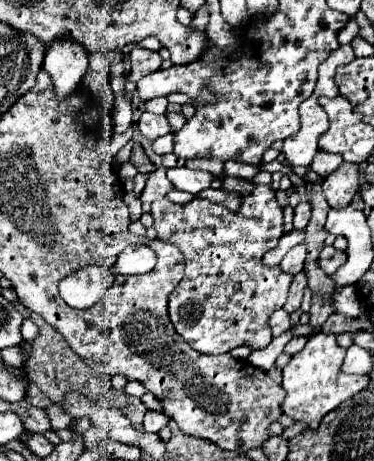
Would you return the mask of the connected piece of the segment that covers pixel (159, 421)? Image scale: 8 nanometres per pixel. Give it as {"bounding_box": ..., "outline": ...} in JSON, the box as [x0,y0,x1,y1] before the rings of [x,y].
{"bounding_box":[143,410,169,432],"outline":[[[149,410],[145,414],[145,420],[143,420],[143,428],[147,432],[159,432],[163,426],[167,426],[169,422],[169,416],[165,416],[163,412],[155,412],[155,410]]]}

